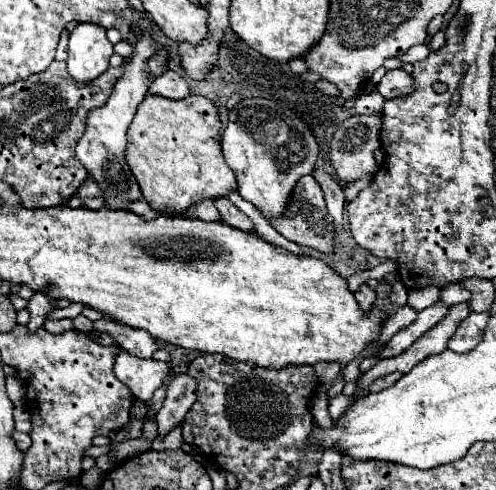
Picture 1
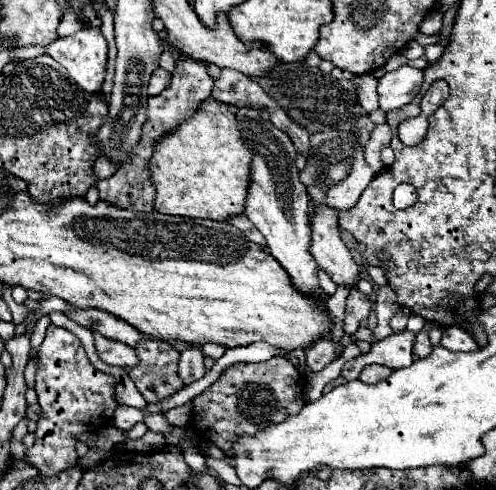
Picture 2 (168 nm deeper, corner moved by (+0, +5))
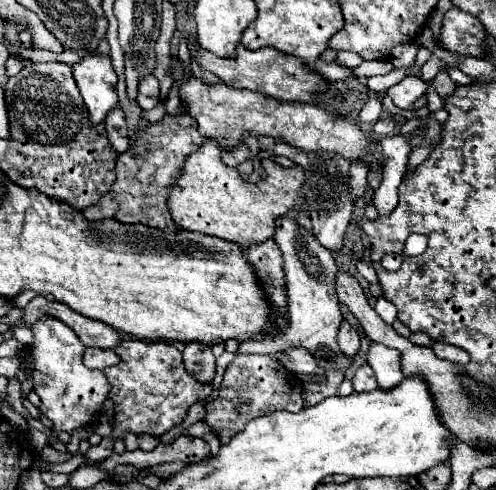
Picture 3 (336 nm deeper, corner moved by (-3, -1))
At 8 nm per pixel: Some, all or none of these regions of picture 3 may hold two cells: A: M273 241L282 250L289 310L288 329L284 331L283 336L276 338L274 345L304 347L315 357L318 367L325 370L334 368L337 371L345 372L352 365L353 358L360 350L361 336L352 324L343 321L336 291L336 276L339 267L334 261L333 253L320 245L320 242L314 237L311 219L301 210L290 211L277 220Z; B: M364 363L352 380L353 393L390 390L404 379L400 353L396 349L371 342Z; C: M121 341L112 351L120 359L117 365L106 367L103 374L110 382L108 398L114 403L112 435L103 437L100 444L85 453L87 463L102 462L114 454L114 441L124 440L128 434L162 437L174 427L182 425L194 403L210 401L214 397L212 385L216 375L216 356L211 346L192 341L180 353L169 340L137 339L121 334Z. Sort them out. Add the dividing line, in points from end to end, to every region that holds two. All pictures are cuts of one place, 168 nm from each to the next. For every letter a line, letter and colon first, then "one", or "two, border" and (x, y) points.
A: two, border (343, 321), (337, 330), (336, 342), (339, 348), (348, 357), (352, 358)
B: two, border (366, 364), (373, 373), (377, 388)
C: two, border (181, 352), (186, 370), (201, 382), (210, 383)

